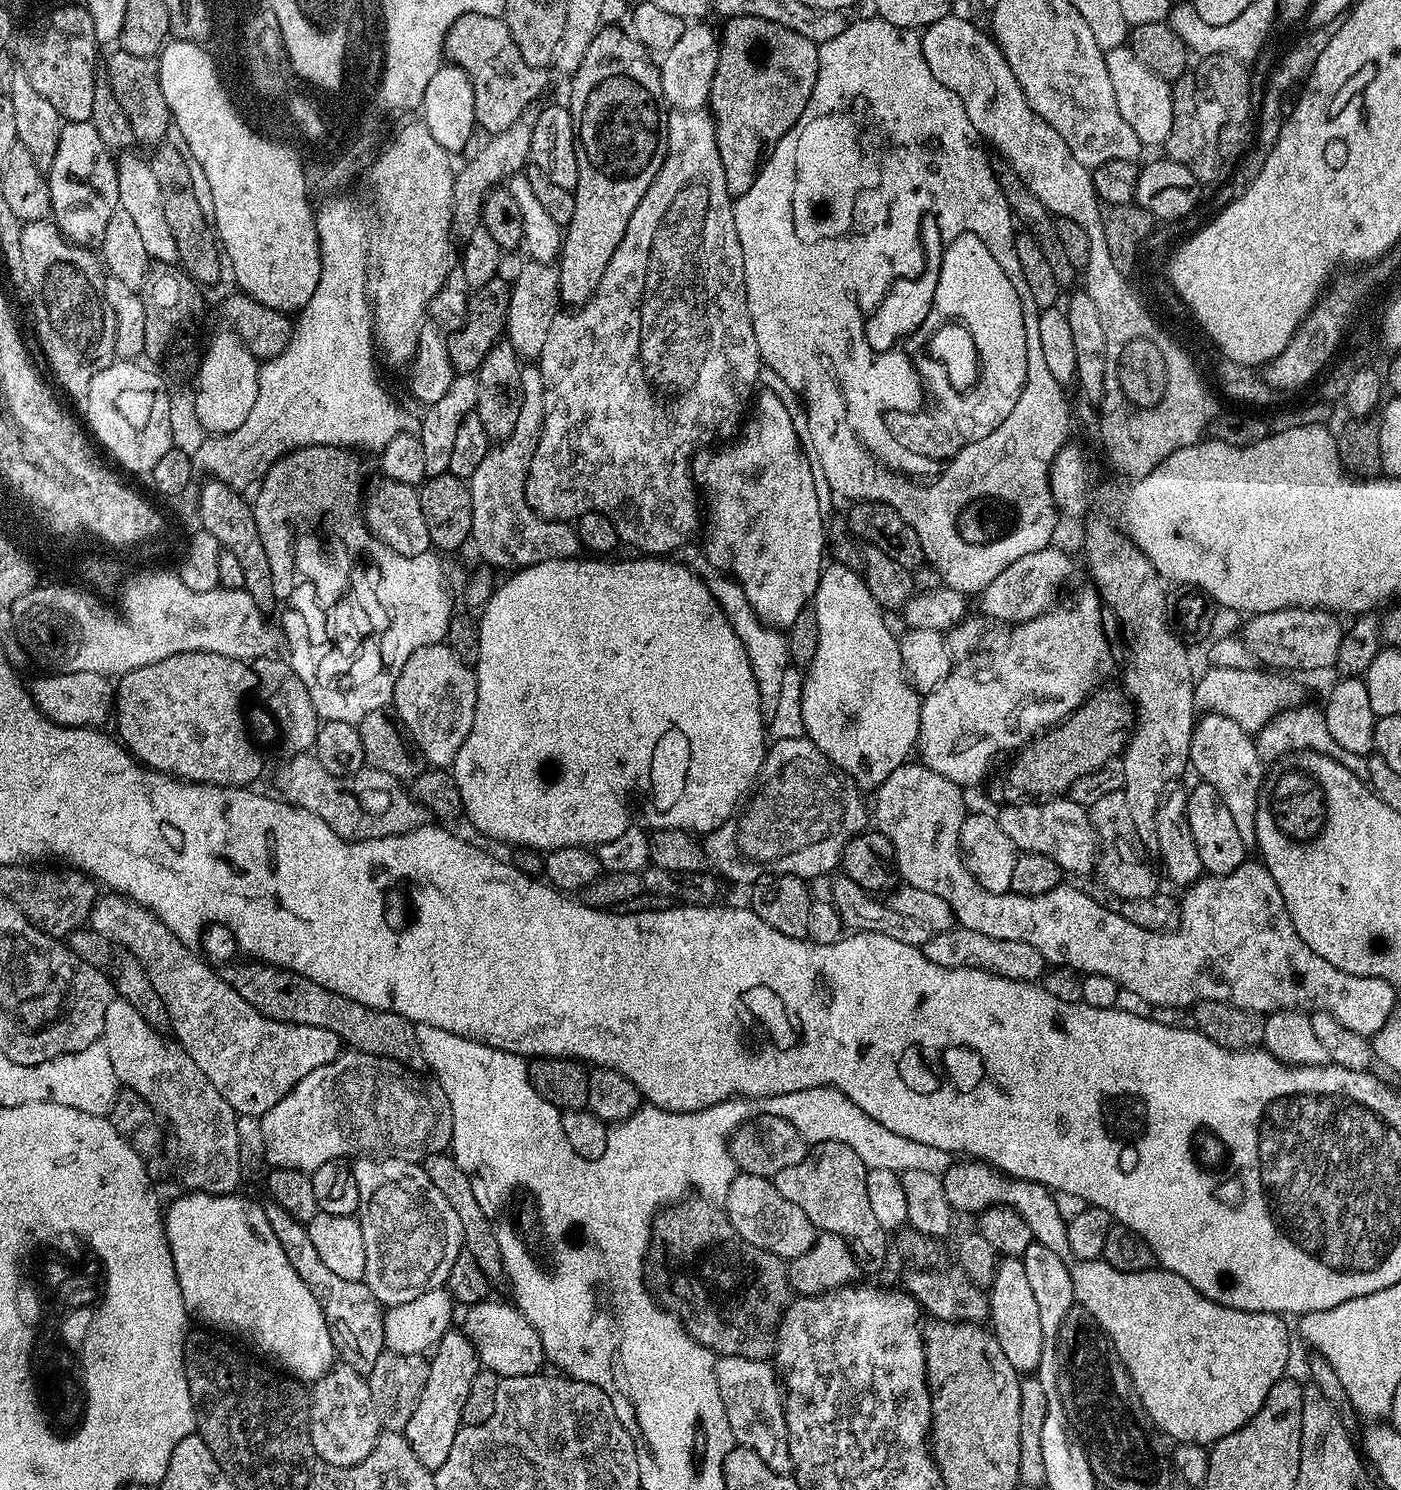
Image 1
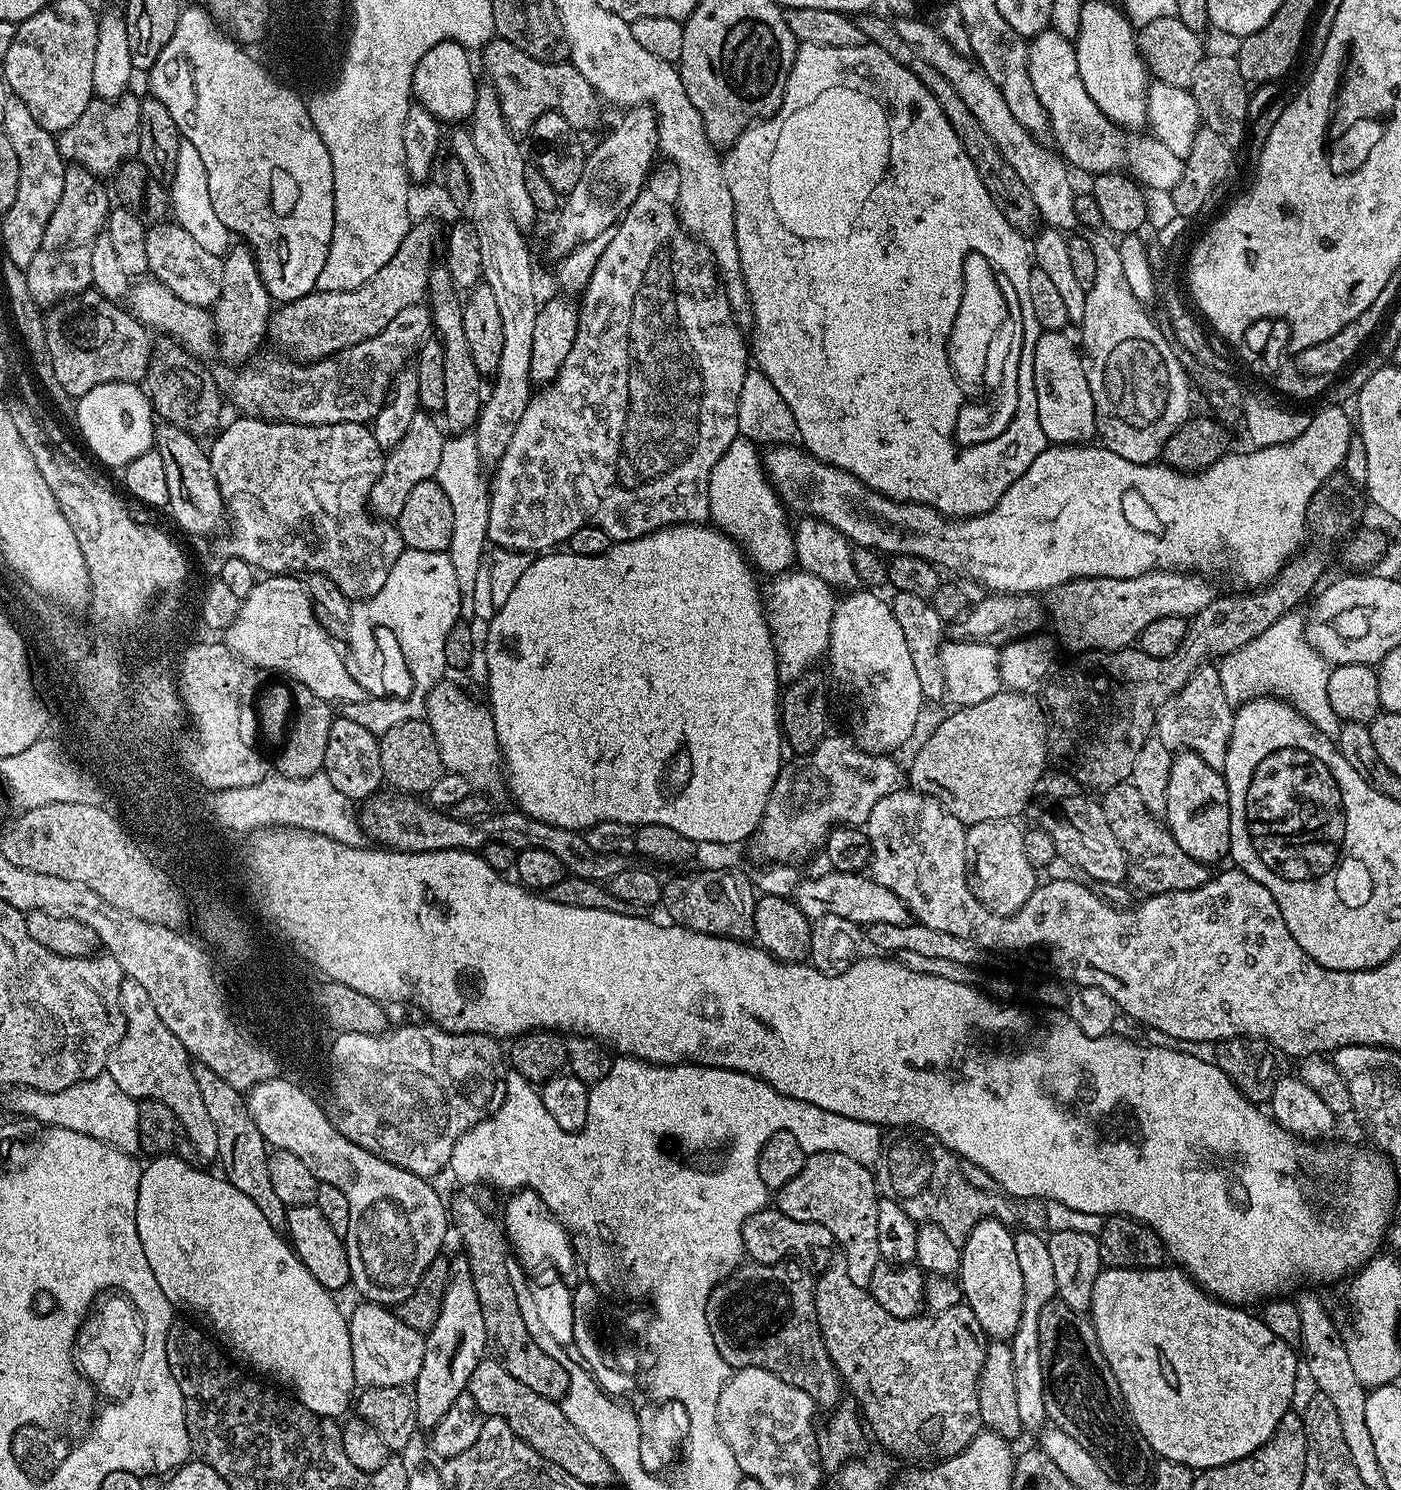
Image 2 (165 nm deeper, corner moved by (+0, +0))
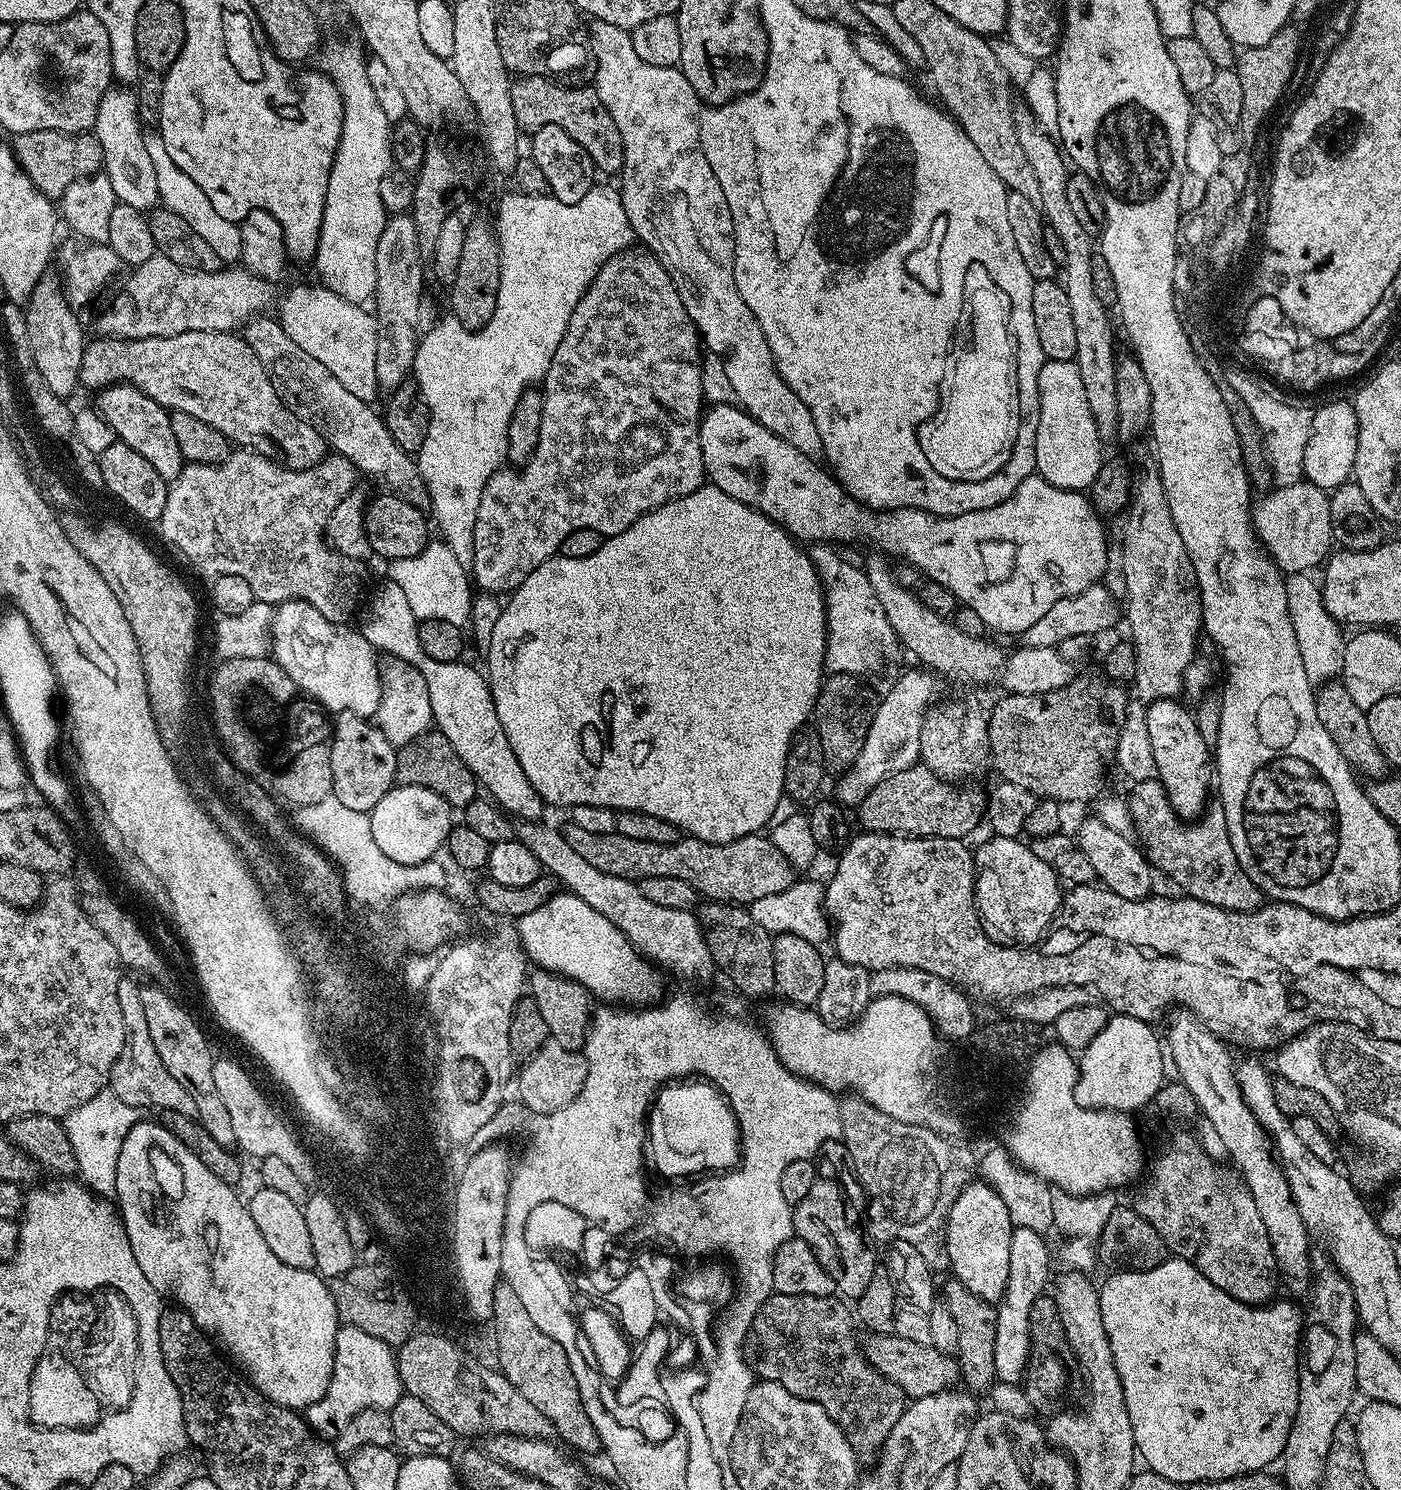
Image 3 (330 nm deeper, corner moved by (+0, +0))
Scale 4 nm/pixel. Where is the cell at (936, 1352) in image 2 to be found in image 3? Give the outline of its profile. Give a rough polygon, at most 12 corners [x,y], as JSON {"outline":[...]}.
{"outline":[[895,1334],[863,1341],[869,1362],[905,1397],[933,1396],[958,1364]]}

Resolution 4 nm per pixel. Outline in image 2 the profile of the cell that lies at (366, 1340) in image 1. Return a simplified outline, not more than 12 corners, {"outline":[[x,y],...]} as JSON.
{"outline":[[205,1064],[194,1071],[218,1134],[218,1164],[277,1230],[288,1209],[248,1101]]}

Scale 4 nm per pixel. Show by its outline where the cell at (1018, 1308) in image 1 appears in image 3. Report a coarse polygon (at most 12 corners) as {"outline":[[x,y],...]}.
{"outline":[[983,1182],[948,1211],[951,1275],[999,1302],[1010,1278],[1010,1210]]}

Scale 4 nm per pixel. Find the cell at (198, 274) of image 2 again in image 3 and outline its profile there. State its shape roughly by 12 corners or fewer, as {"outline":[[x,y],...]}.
{"outline":[[261,314],[242,335],[278,398],[357,473],[427,509],[383,415]]}

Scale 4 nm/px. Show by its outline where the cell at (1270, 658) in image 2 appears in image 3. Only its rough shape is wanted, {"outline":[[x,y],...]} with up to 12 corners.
{"outline":[[1307,572],[1284,585],[1313,684],[1343,673],[1346,638]]}

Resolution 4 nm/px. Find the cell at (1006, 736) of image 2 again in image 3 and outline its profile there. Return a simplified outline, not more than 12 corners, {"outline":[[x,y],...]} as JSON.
{"outline":[[922,762],[858,805],[860,828],[968,838],[982,804]]}

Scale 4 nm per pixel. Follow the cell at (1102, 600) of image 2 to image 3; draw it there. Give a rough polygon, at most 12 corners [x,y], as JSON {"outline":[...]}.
{"outline":[[1302,478],[1253,503],[1281,572],[1311,573],[1334,548],[1329,497]]}

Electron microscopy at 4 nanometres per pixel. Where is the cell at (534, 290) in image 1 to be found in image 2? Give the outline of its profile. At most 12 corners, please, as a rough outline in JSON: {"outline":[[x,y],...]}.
{"outline":[[637,106],[563,197],[555,258],[615,229],[657,159],[656,113]]}

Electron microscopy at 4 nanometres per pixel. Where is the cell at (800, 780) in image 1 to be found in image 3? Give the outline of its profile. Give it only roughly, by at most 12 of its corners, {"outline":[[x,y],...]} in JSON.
{"outline":[[916,668],[879,697],[834,796],[858,806],[920,760],[937,677]]}

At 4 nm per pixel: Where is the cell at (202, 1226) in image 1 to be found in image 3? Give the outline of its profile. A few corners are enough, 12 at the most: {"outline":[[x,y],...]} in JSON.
{"outline":[[155,1119],[114,1197],[150,1286],[188,1304],[267,1400],[334,1370],[315,1271]]}

